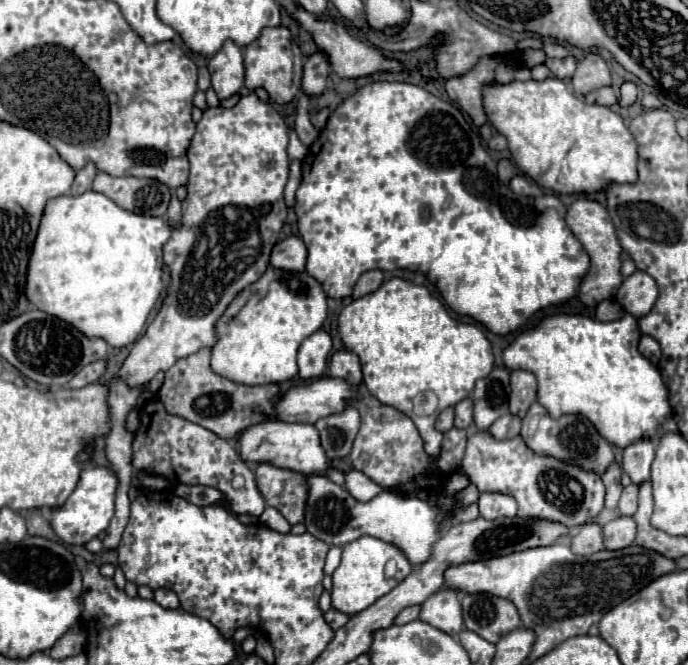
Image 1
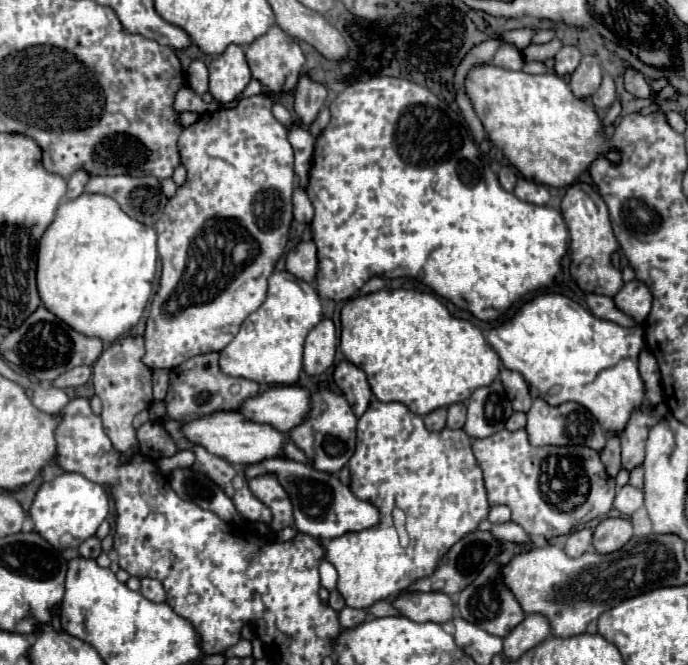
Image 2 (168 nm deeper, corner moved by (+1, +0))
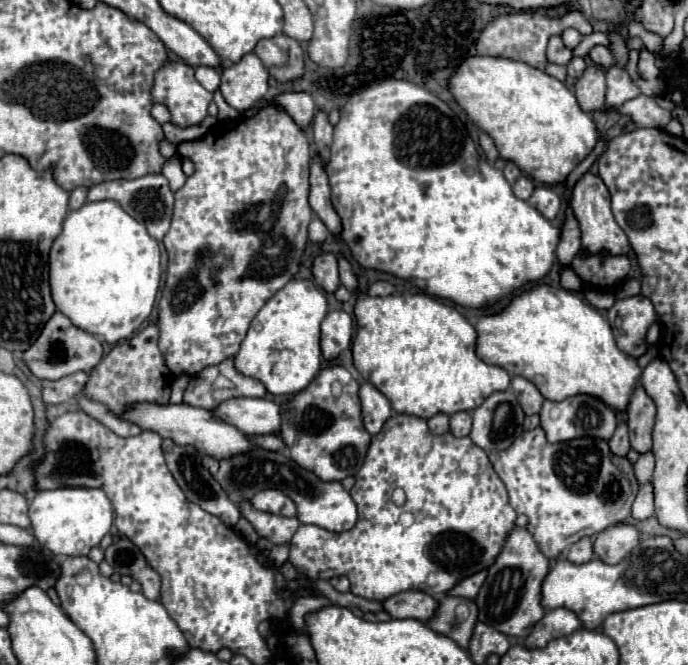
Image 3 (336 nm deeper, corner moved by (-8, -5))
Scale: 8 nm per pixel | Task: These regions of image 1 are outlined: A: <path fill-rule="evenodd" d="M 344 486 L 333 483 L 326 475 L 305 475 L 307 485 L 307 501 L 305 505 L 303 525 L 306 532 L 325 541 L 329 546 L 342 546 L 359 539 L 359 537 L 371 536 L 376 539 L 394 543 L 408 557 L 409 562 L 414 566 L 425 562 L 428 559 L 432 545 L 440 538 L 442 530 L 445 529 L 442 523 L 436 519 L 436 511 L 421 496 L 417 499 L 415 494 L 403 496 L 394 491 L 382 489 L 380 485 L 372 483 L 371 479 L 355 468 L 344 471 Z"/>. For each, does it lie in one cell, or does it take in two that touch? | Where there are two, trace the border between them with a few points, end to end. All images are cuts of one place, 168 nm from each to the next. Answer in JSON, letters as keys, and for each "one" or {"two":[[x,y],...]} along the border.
{"A":{"two":[[344,486],[350,494],[362,501],[369,500],[383,490]]}}

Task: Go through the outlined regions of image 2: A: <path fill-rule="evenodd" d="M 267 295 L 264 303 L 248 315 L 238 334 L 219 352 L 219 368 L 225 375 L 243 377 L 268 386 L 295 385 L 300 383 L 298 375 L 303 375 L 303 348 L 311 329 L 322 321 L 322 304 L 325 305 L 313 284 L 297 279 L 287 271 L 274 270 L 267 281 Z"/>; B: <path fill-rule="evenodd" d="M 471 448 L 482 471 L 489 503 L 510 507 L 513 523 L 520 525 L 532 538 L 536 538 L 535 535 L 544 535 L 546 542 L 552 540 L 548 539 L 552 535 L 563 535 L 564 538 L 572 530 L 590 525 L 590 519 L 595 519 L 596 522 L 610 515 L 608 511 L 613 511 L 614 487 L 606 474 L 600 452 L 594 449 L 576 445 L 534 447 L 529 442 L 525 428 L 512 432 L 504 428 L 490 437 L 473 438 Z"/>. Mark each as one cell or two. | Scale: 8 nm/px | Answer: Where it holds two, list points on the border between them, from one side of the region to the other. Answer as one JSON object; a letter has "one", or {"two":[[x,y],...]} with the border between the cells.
{"A":"one","B":"one"}

